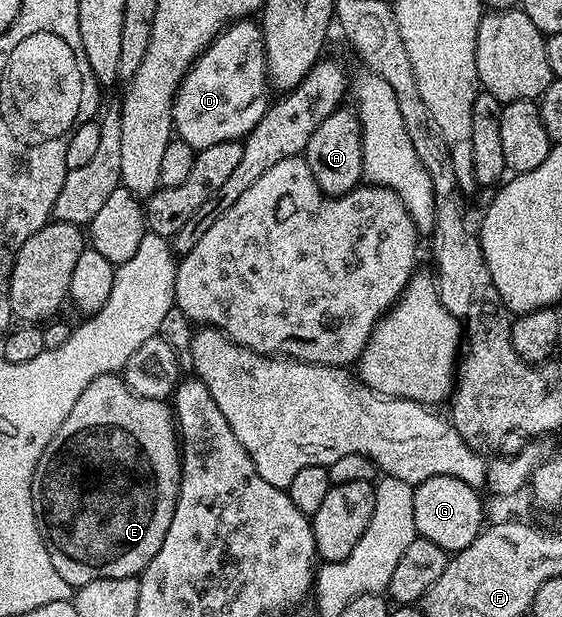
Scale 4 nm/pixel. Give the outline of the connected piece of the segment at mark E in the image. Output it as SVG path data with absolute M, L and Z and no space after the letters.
M102 374L92 380L44 448L32 476L34 514L56 572L71 588L92 580L141 575L168 536L181 479L182 455L171 403L136 396L118 374Z

